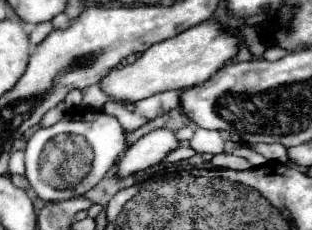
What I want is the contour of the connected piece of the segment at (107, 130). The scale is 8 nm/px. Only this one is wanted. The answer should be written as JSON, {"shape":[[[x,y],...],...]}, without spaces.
{"shape":[[[77,109],[67,111],[63,119],[51,127],[39,127],[25,147],[25,177],[35,191],[35,195],[43,201],[65,201],[79,195],[85,195],[91,187],[95,187],[107,171],[119,161],[119,157],[125,151],[125,129],[119,125],[119,121],[103,111],[91,111],[91,109]]]}

